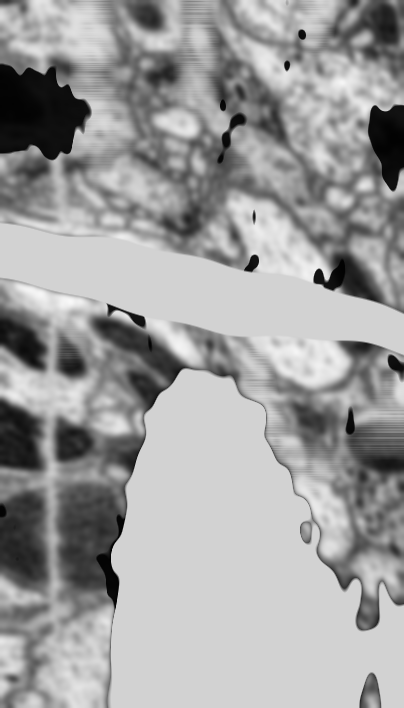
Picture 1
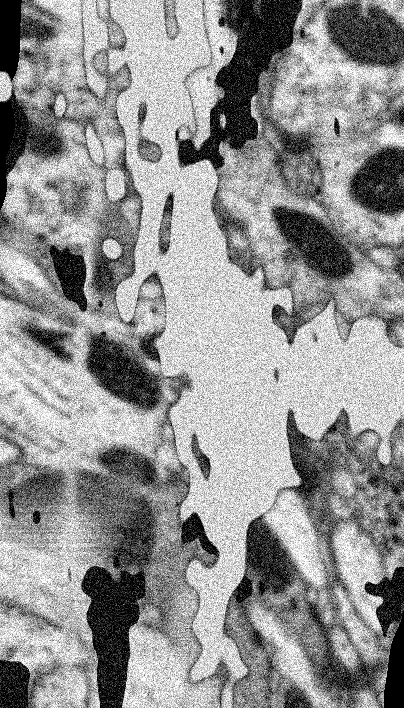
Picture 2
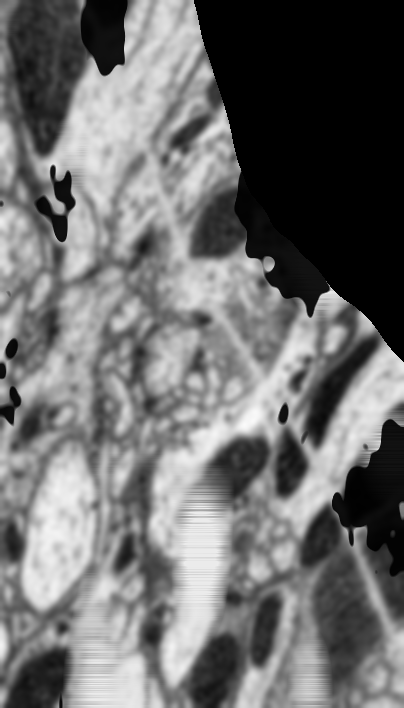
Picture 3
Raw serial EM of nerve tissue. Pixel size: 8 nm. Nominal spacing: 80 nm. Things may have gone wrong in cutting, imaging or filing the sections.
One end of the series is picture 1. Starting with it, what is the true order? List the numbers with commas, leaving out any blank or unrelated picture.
1, 3, 2

